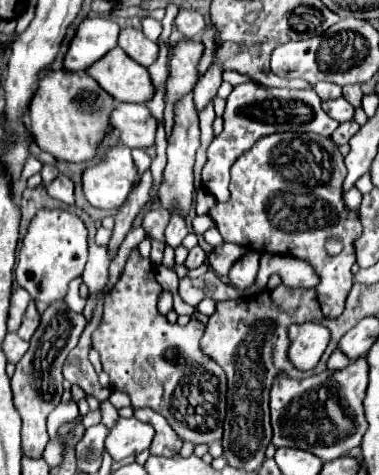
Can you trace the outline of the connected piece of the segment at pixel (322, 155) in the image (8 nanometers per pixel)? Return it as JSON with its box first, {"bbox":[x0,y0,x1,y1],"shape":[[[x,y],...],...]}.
{"bbox":[209,133,363,319],"shape":[[[273,133],[261,137],[231,167],[231,199],[209,209],[225,241],[259,253],[287,253],[307,261],[317,277],[319,305],[327,319],[339,317],[353,283],[353,241],[363,225],[343,201],[343,157],[329,137]]]}

